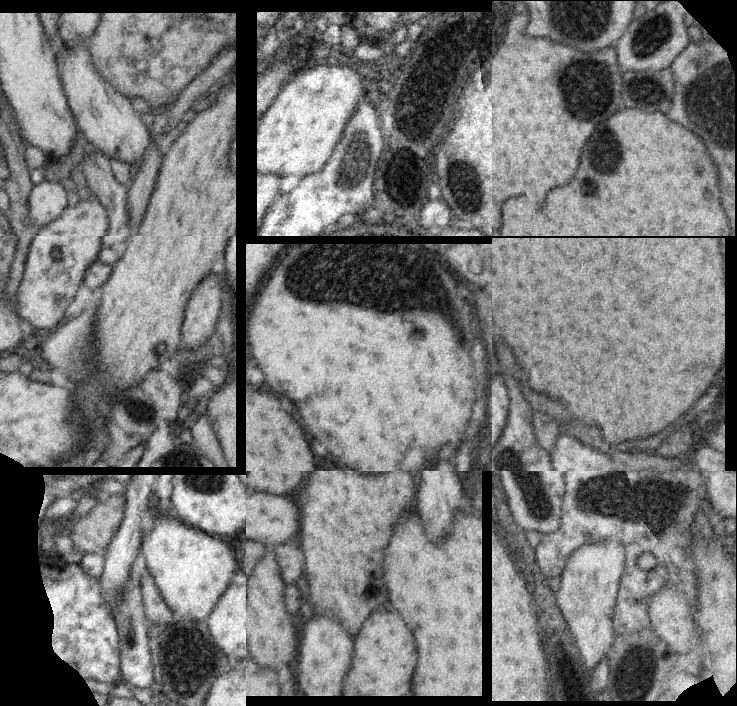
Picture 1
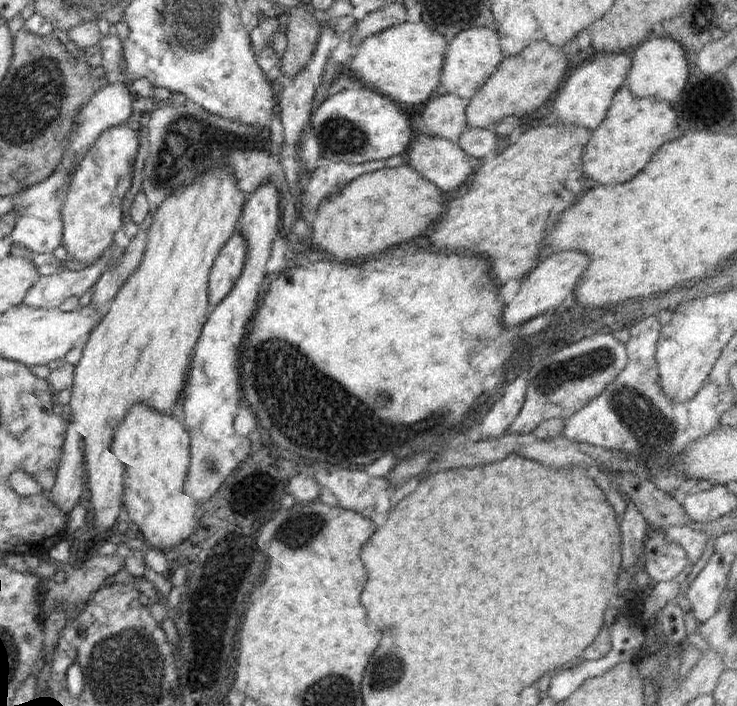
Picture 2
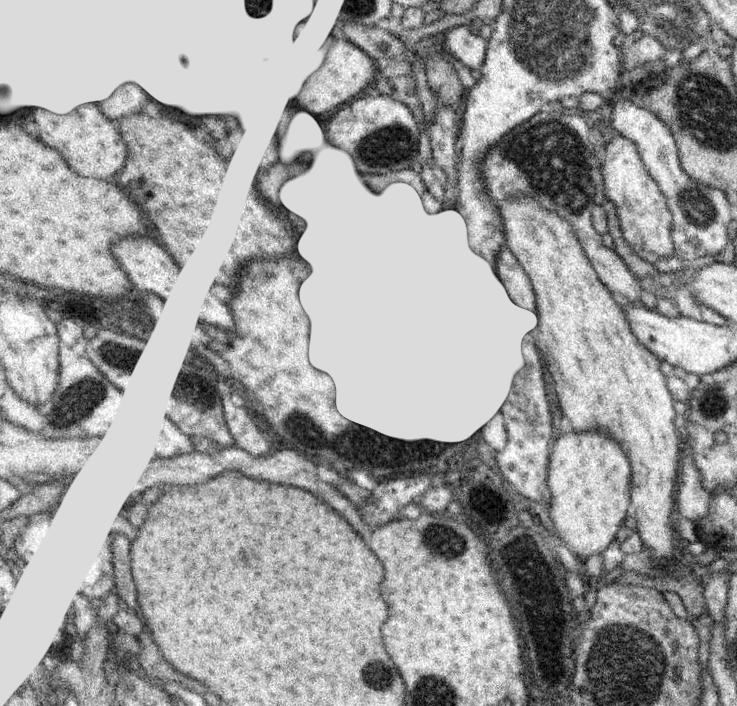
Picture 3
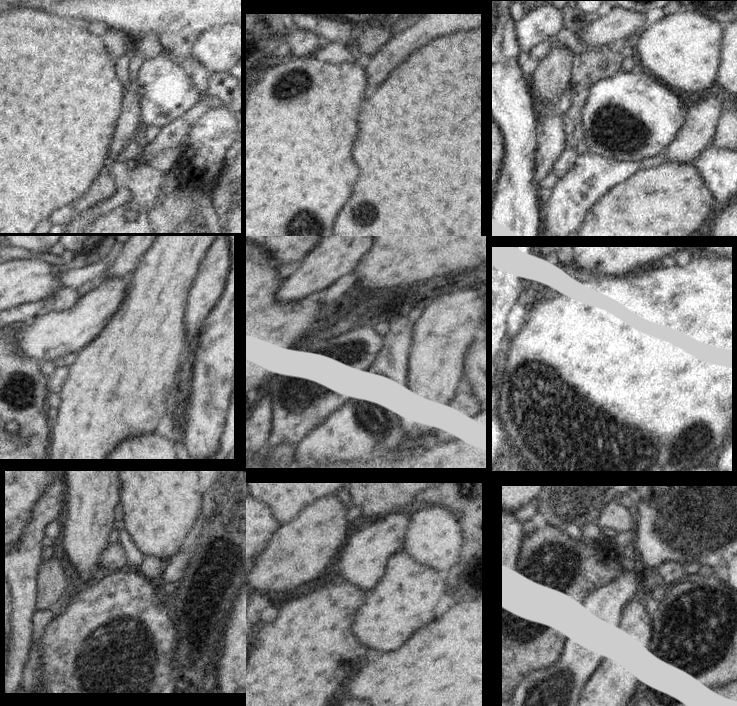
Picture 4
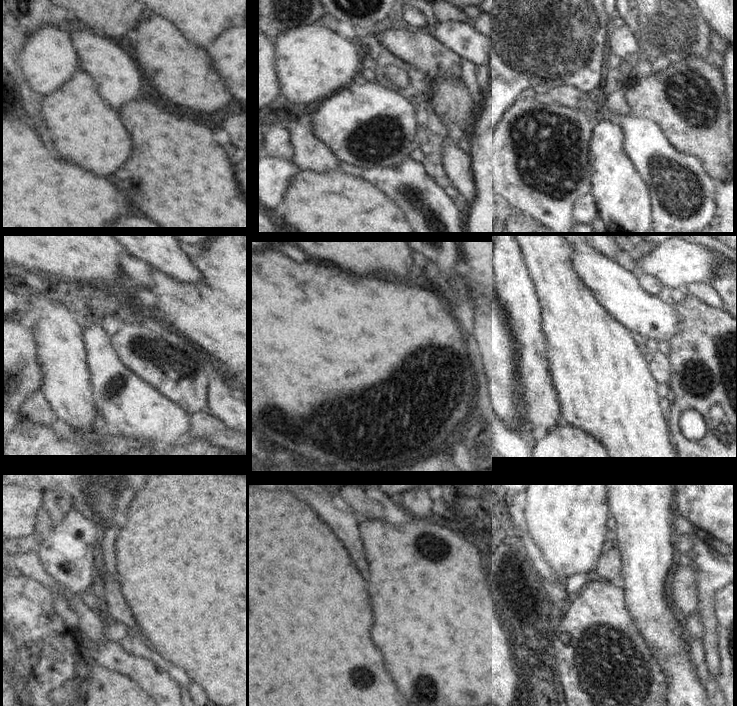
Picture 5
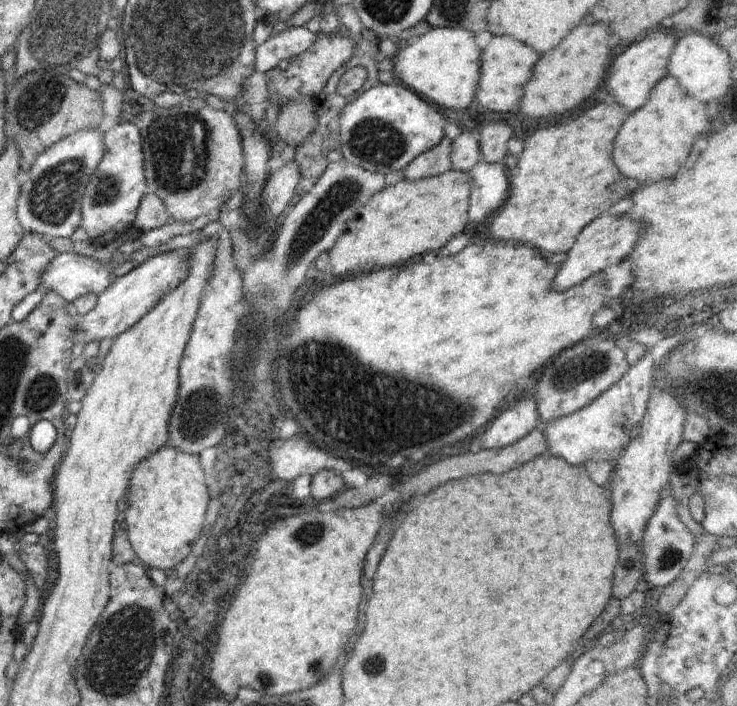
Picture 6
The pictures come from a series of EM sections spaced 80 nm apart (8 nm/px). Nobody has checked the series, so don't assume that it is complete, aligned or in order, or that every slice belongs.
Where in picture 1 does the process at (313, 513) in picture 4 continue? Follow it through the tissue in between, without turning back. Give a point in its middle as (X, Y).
(267, 625)

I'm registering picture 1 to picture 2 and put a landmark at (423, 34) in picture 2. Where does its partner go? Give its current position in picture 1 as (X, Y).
(192, 610)

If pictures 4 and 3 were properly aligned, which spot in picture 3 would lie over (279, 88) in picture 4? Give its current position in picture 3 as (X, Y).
(456, 544)

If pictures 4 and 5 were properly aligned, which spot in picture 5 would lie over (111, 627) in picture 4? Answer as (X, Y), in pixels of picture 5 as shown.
(617, 638)

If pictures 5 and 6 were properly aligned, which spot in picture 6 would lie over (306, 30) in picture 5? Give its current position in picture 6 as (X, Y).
(443, 34)

